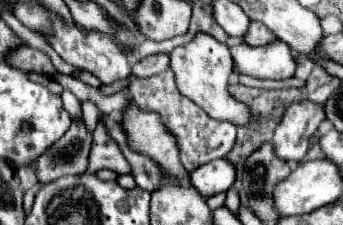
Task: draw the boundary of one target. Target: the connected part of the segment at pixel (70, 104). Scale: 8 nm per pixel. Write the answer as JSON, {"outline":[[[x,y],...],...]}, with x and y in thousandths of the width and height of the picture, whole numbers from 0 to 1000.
{"outline":[[[190,404],[190,413],[178,422],[178,440],[184,440],[190,493],[207,511],[213,538],[224,538],[224,520],[236,511],[236,502],[230,502],[230,449],[224,449],[224,431],[219,431],[213,413],[195,413],[195,404]]]}

